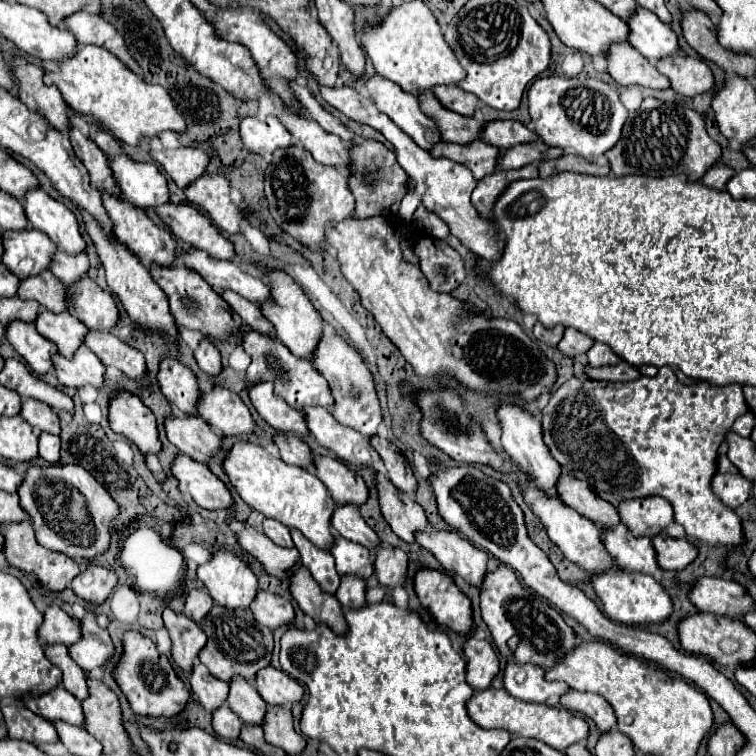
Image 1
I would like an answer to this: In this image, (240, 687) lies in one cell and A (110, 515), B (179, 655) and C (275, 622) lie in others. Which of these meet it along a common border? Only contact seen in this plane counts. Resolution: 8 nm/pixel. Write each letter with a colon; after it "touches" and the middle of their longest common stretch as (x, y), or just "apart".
A: apart
B: apart
C: apart

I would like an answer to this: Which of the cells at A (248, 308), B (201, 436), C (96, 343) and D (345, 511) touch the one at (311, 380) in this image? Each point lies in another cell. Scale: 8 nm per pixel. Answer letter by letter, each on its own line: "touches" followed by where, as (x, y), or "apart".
A: touches (260, 333)
B: apart
C: apart
D: apart

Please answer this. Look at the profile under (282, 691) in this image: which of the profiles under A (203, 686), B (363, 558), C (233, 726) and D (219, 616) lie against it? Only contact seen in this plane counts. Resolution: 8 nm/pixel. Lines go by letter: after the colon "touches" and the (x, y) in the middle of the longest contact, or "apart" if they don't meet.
A: apart
B: apart
C: apart
D: touches (258, 671)

